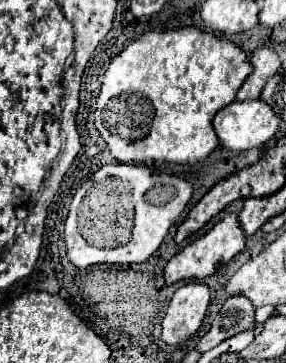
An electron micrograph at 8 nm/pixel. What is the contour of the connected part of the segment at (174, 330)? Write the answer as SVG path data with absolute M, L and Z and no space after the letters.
M199 282L181 286L167 308L163 318L161 338L169 346L179 346L187 342L201 326L209 306L209 288Z

